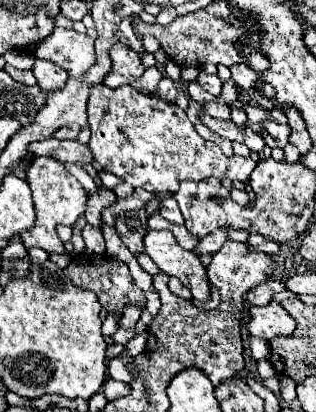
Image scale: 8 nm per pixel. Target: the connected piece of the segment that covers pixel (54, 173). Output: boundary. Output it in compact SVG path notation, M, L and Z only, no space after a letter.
M37 157L27 167L27 183L31 187L33 205L35 205L35 225L23 233L19 233L23 245L41 247L47 253L65 253L63 241L57 235L57 225L75 225L79 215L85 211L85 189L81 183L65 169L65 165L51 157Z

